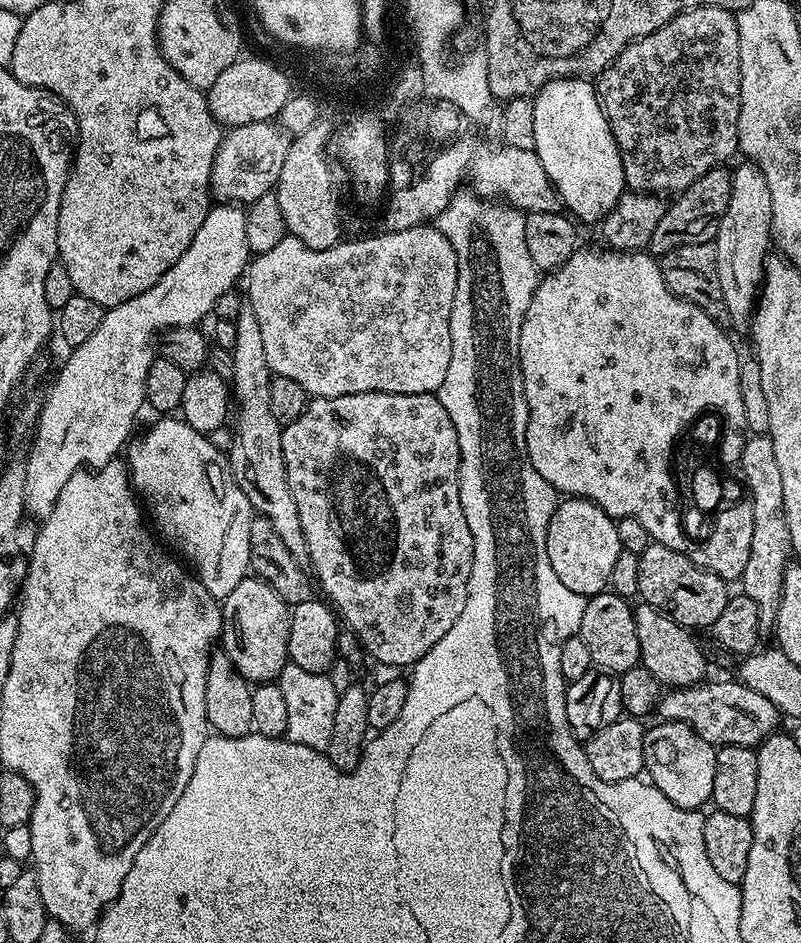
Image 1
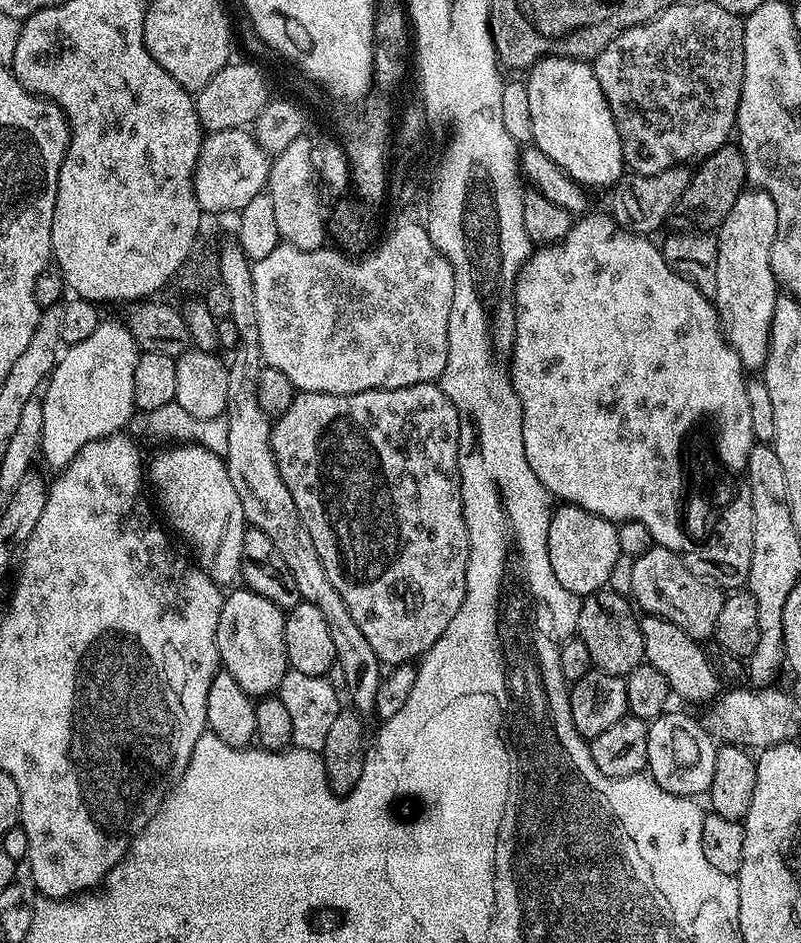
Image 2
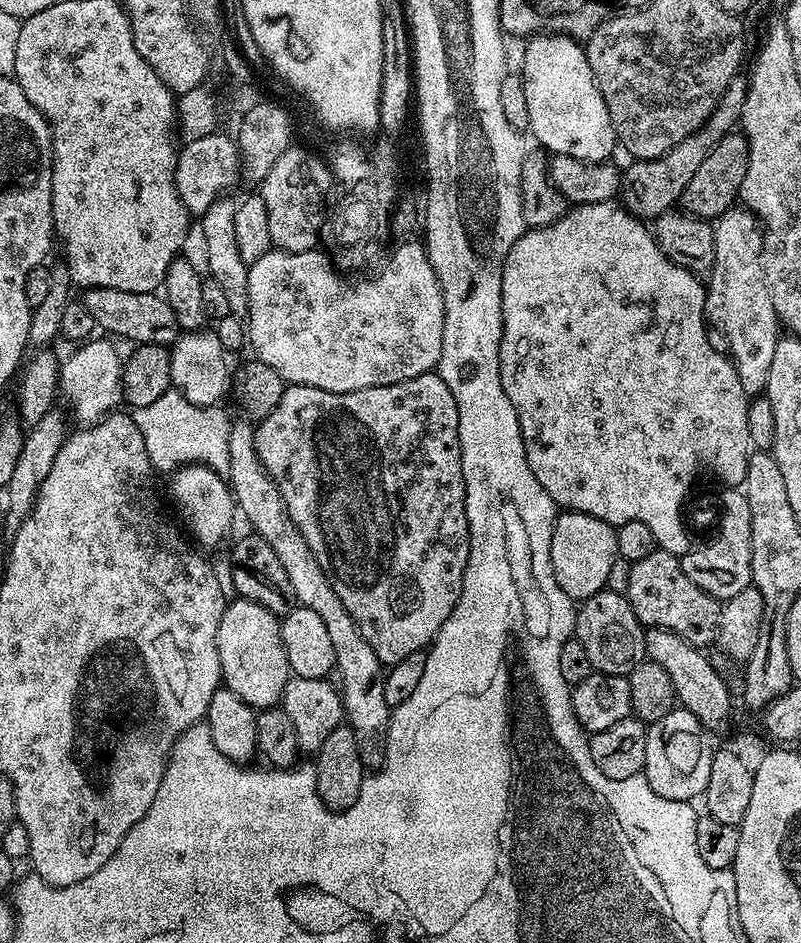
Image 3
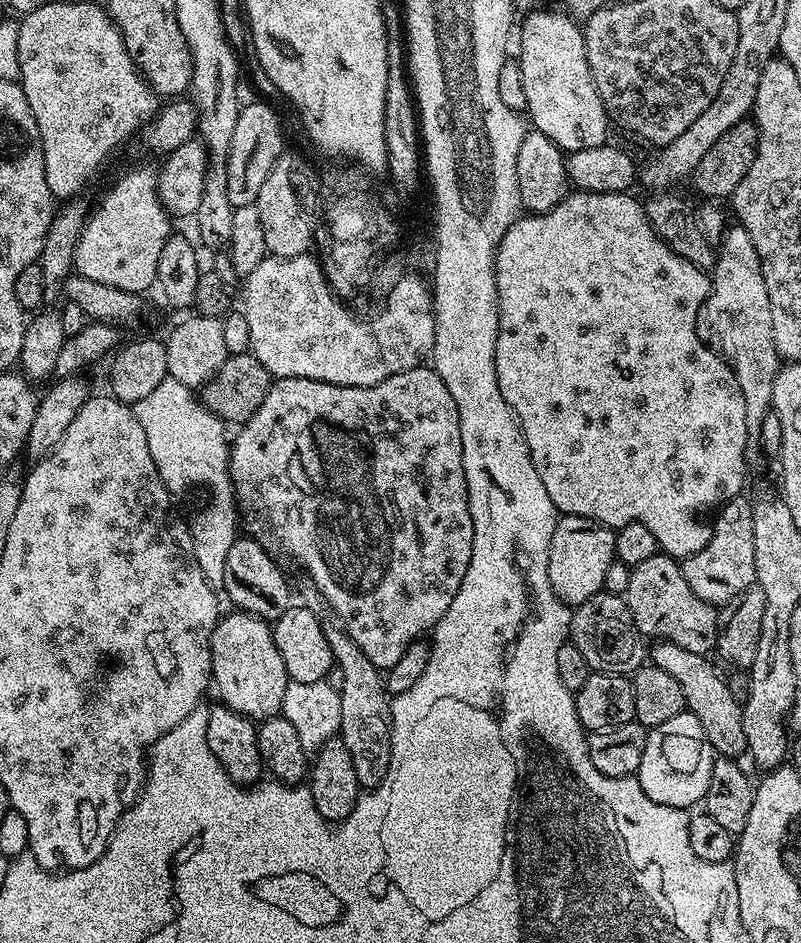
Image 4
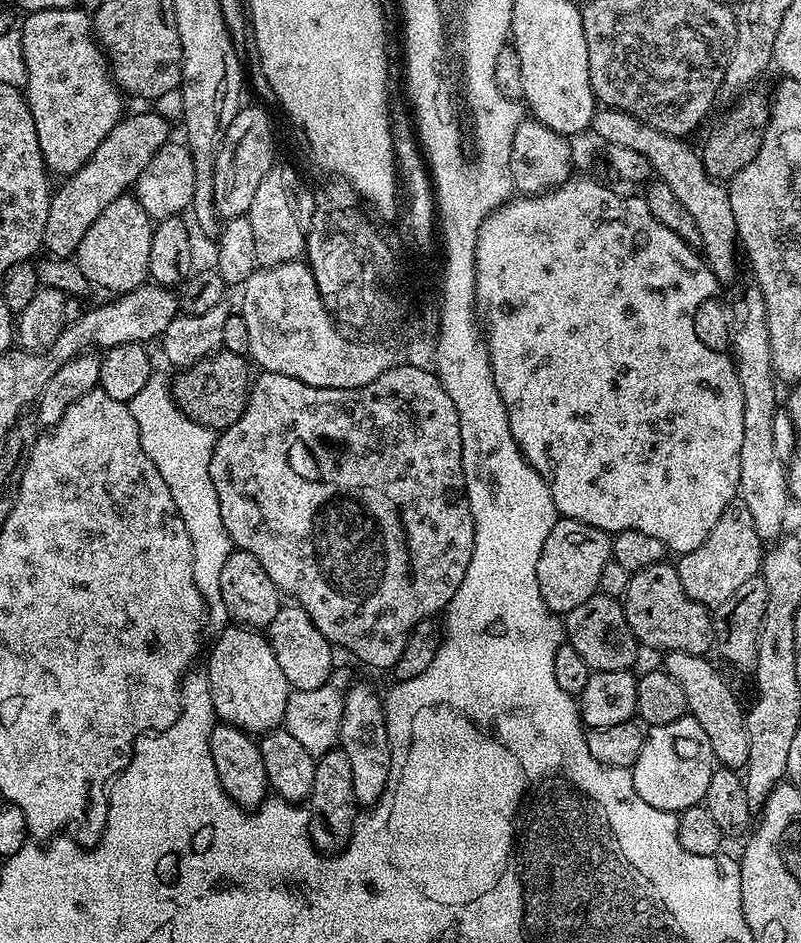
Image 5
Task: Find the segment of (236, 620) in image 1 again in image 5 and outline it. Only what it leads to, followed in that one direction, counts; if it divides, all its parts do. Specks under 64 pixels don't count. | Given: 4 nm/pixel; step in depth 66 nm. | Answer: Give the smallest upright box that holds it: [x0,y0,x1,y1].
[206,626,290,734]

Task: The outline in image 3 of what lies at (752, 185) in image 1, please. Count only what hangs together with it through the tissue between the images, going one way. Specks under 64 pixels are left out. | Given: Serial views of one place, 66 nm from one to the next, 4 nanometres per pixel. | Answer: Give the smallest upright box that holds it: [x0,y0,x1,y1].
[704,206,782,398]

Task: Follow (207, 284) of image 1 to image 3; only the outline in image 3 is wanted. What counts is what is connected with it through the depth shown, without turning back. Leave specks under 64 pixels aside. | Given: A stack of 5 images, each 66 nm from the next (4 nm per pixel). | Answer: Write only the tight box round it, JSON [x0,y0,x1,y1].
[58,338,124,426]

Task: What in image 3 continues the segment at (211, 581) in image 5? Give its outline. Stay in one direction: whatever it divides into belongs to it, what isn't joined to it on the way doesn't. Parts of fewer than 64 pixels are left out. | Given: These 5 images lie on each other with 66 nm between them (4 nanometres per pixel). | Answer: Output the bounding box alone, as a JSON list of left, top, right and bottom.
[131,390,233,474]

